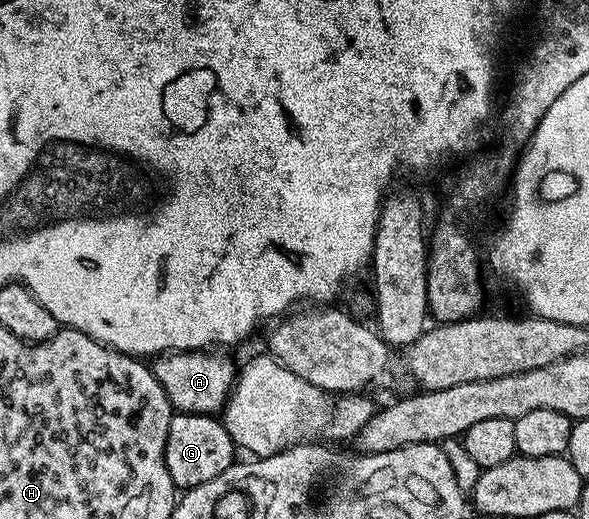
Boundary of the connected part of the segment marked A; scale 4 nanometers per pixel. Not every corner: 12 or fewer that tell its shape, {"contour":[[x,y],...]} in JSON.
{"contour":[[218,350],[172,352],[154,376],[178,412],[221,413],[236,364]]}

